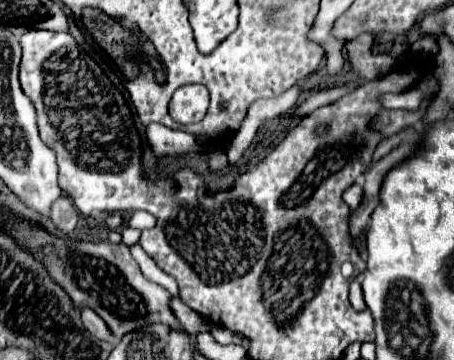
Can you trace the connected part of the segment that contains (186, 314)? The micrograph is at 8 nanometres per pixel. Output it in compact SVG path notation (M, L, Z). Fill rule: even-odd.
M172 297L172 299L170 299L170 307L172 307L174 315L178 317L178 323L180 323L190 335L196 337L200 331L210 331L210 329L212 329L210 321L200 319L200 317L198 317L192 309L188 309L178 297Z

